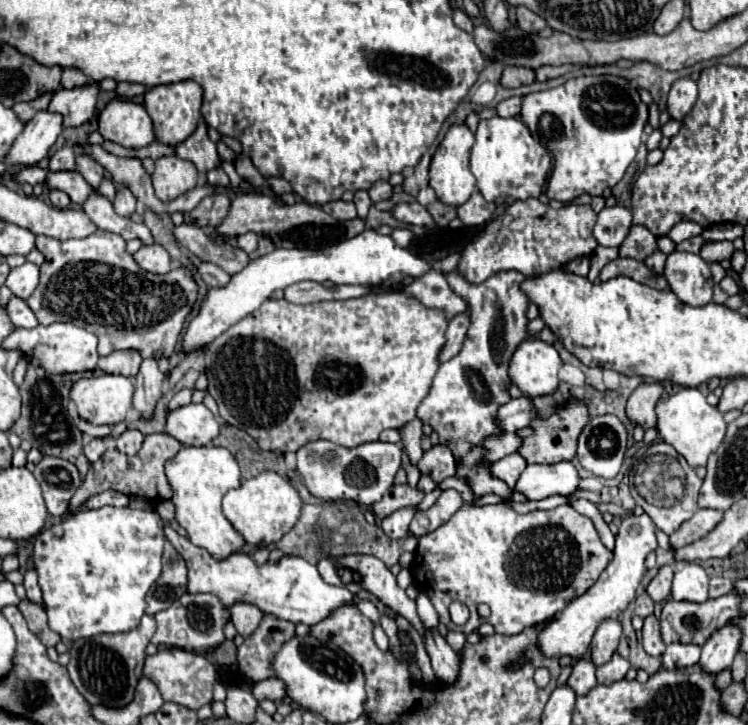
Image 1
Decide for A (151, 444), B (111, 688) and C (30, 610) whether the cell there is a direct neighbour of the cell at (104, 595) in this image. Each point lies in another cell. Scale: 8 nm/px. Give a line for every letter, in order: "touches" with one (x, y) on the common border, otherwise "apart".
A: touches (77, 510)
B: touches (111, 632)
C: touches (49, 624)

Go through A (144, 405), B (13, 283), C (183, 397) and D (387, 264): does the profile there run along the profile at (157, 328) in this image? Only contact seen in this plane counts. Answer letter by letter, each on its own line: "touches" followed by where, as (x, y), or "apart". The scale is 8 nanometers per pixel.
A: touches (151, 357)
B: touches (37, 284)
C: apart
D: touches (181, 335)

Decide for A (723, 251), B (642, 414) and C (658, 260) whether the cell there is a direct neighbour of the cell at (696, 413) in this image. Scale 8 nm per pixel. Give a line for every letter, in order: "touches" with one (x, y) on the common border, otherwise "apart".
A: apart
B: touches (655, 410)
C: apart

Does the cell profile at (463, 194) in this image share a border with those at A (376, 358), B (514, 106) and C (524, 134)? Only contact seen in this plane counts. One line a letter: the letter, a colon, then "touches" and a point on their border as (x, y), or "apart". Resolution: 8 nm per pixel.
A: apart
B: apart
C: touches (469, 158)

